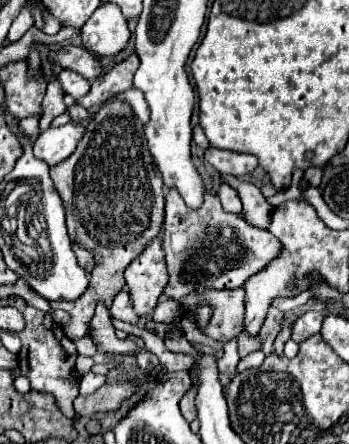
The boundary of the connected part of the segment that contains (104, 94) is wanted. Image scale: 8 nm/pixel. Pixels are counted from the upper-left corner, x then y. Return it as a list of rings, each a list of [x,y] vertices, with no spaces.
[[[133,53],[127,59],[123,59],[121,63],[117,63],[111,71],[107,71],[103,77],[95,79],[91,83],[91,91],[79,99],[79,103],[85,109],[95,109],[99,107],[99,103],[107,101],[111,95],[125,91],[133,85],[133,73],[139,69],[139,57]]]

